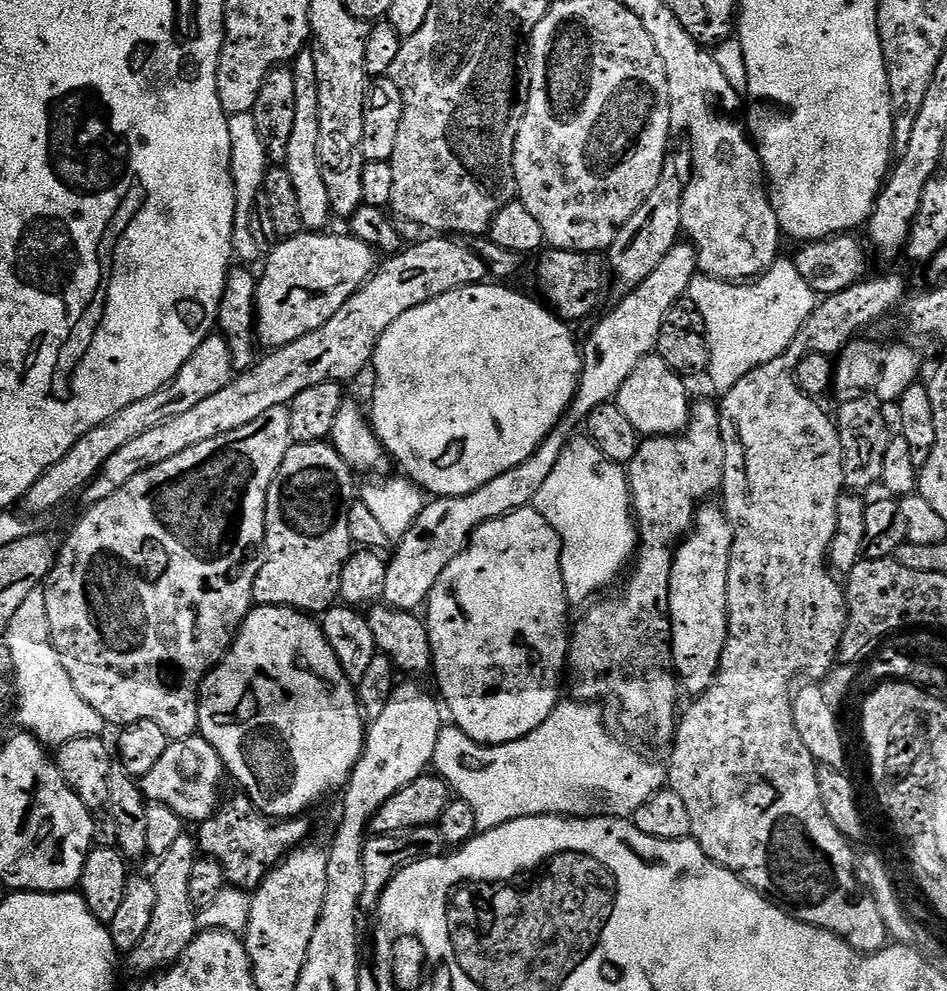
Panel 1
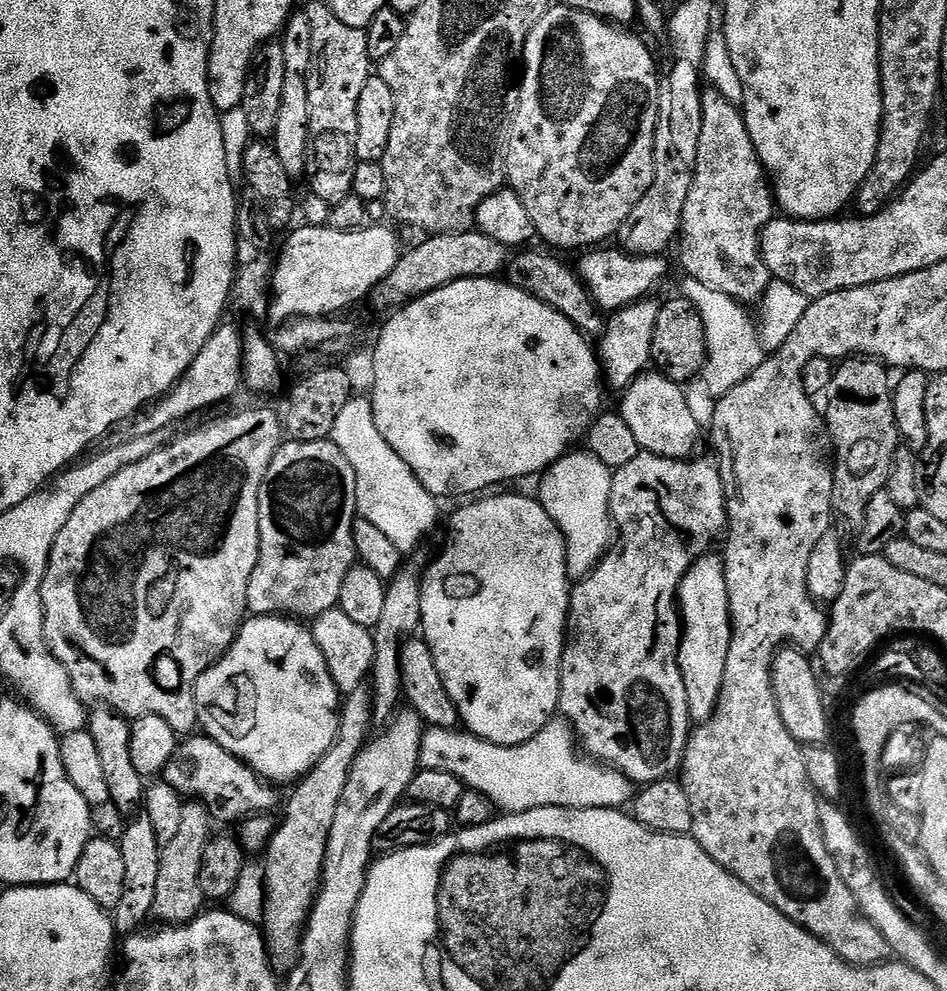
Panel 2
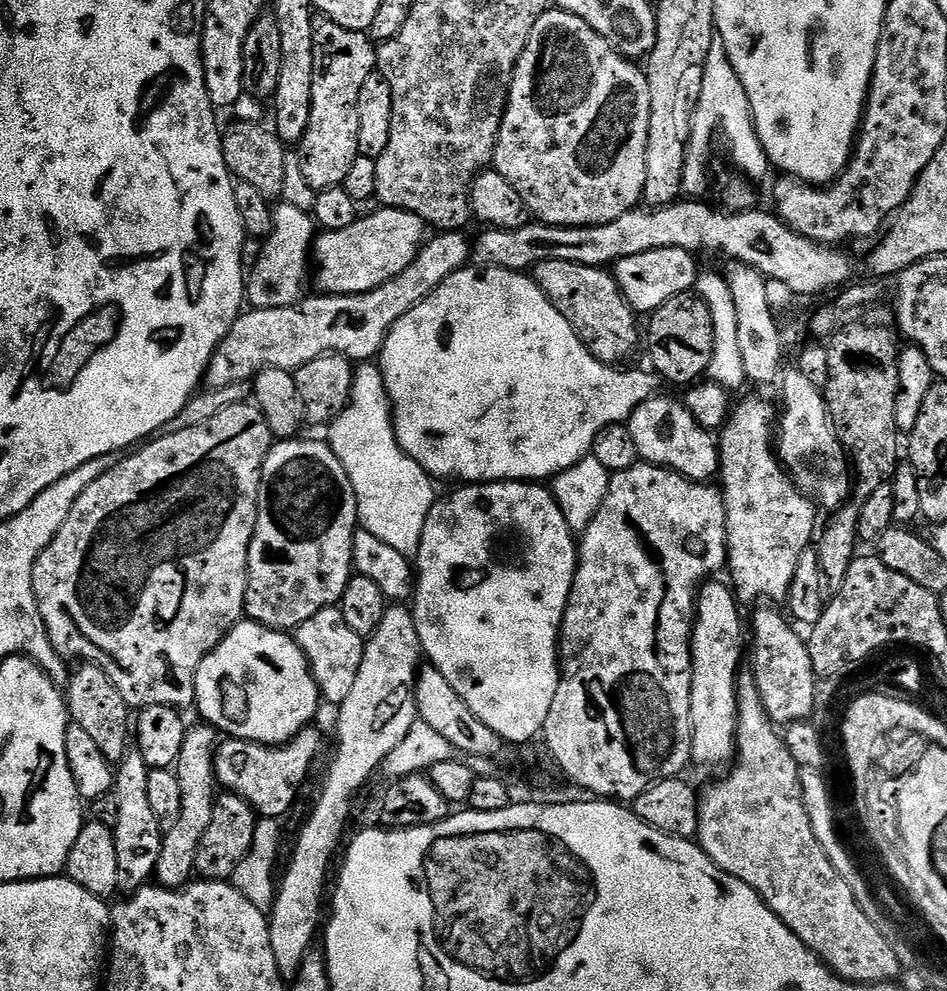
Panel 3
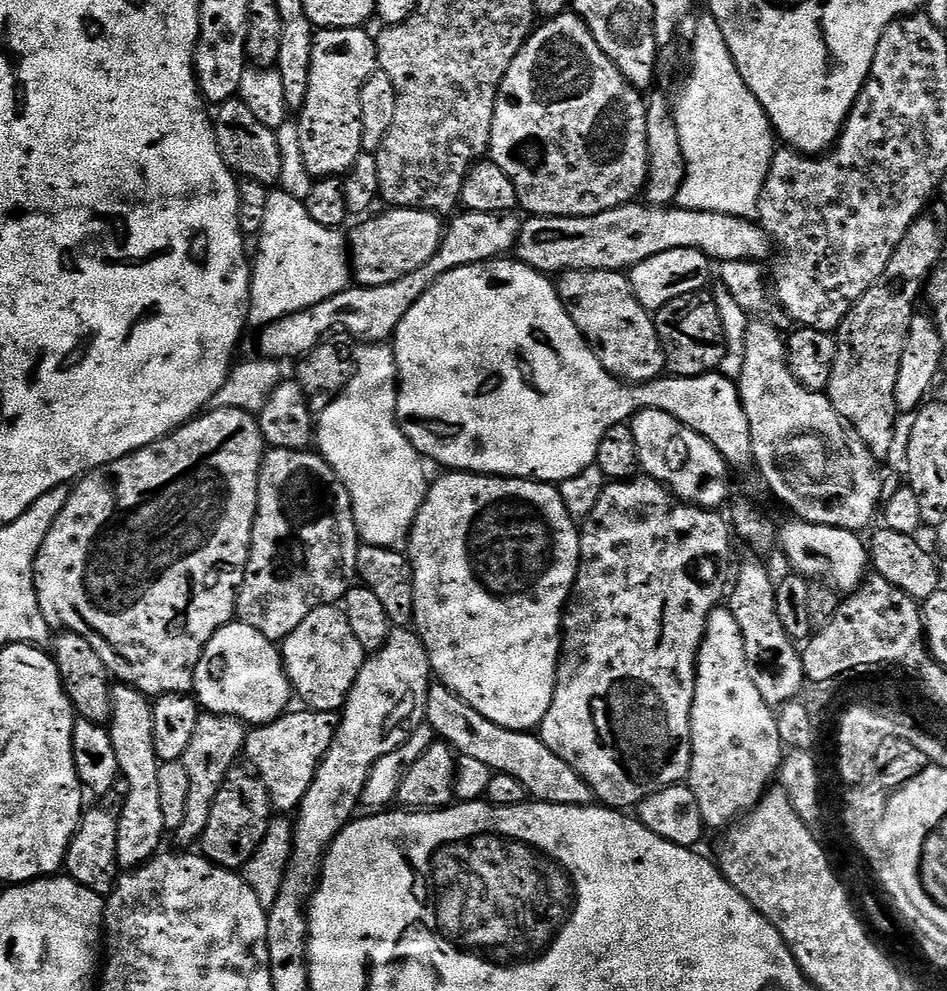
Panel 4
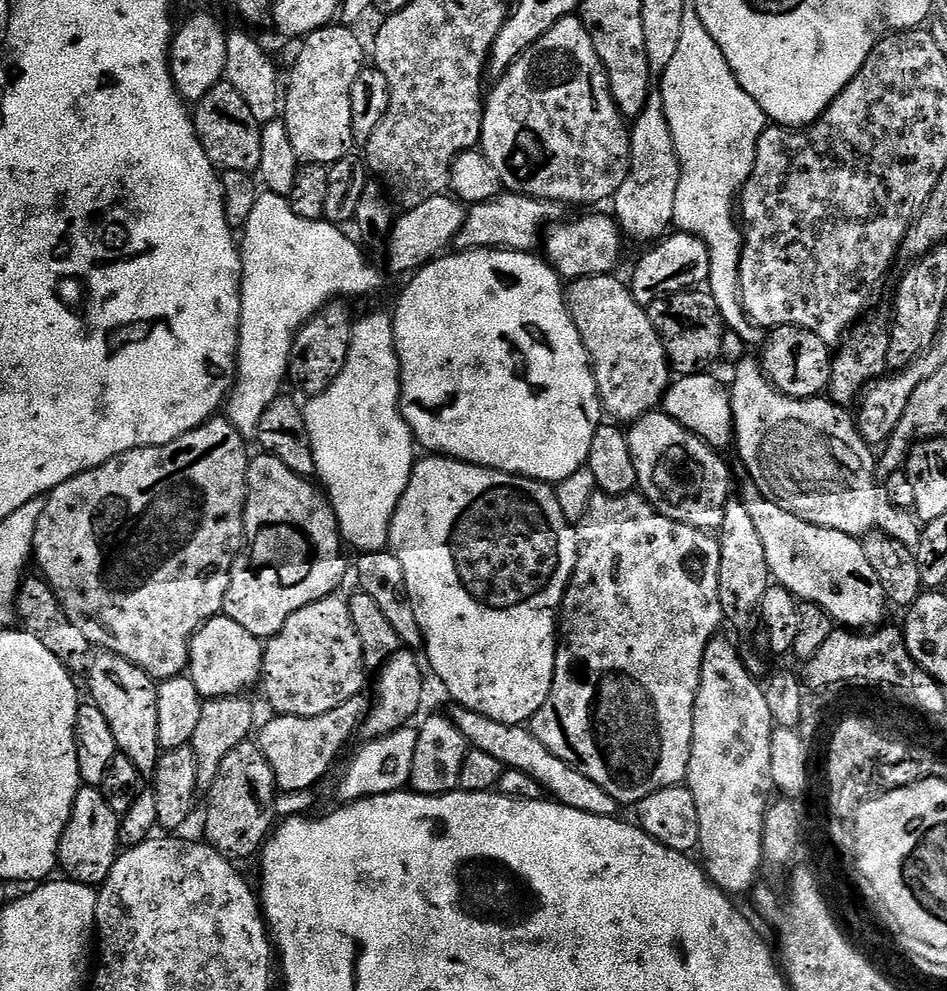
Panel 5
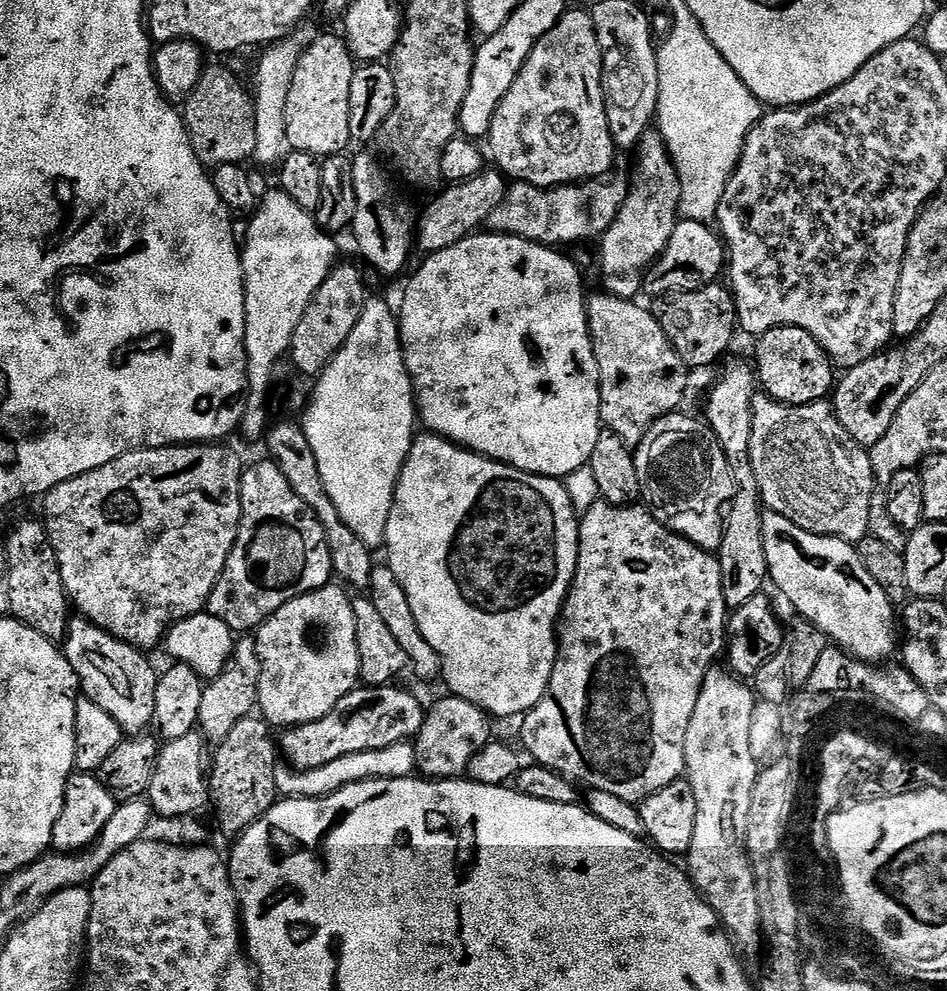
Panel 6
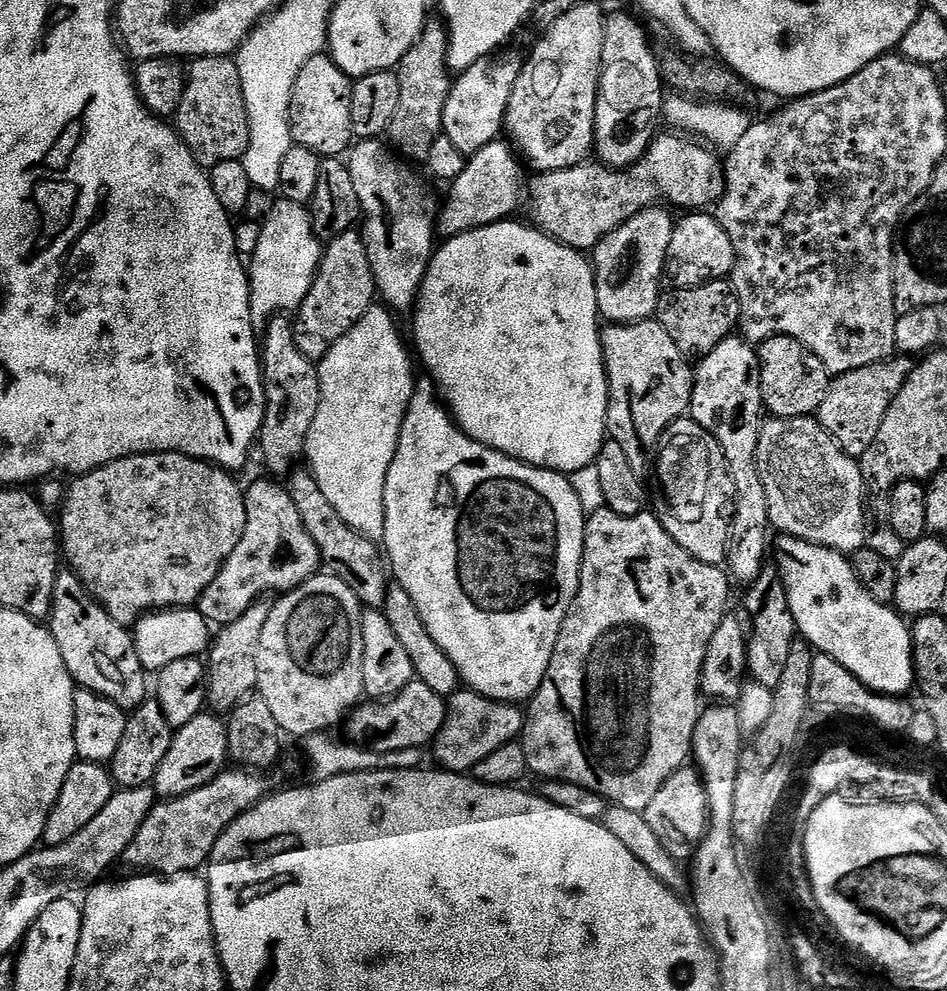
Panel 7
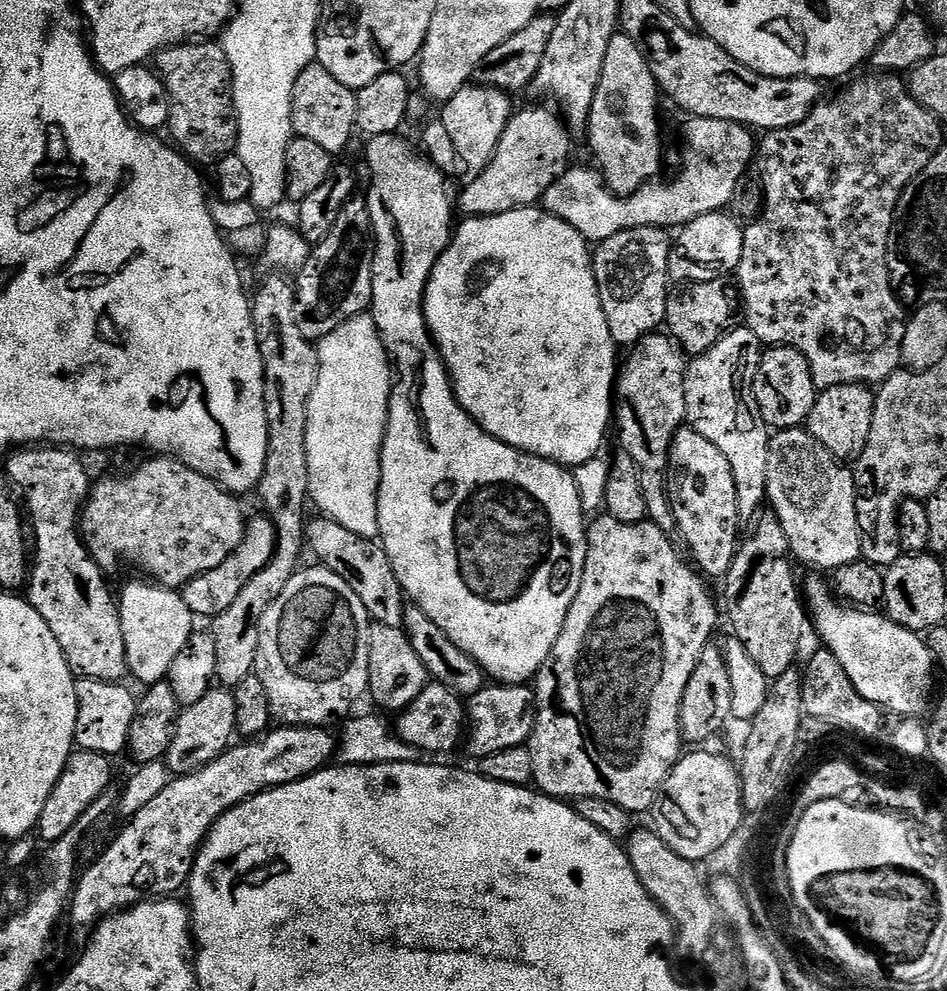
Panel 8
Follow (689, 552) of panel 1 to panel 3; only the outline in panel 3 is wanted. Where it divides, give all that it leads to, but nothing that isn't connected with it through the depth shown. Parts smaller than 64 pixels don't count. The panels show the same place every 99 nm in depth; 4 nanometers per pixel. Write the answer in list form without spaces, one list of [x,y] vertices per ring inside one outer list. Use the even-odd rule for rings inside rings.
[[[708,582],[701,587],[696,598],[696,625],[692,627],[692,693],[690,694],[690,722],[692,723],[692,759],[693,765],[700,768],[720,768],[723,764],[731,765],[736,755],[736,718],[738,709],[736,707],[736,689],[738,687],[738,673],[741,671],[740,655],[746,652],[746,624],[740,621],[741,605],[736,599],[735,591],[727,583],[716,584]]]

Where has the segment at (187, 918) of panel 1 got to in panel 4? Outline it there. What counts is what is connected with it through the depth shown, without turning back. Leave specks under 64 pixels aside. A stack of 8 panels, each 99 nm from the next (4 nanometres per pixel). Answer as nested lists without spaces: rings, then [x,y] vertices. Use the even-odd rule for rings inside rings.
[[[201,711],[198,726],[194,726],[194,734],[186,746],[182,761],[190,787],[186,797],[186,818],[182,818],[182,826],[174,829],[174,836],[180,843],[177,845],[195,845],[206,830],[206,822],[210,822],[210,810],[214,810],[214,798],[218,798],[218,790],[222,790],[228,771],[237,767],[241,759],[245,735],[244,721],[233,716]]]

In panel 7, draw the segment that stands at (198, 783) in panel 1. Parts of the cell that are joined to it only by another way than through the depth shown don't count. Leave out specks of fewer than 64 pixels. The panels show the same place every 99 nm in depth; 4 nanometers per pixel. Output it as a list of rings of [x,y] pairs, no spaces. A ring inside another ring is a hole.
[[[413,678],[397,696],[391,700],[373,700],[361,703],[347,717],[347,739],[357,746],[371,748],[374,752],[397,752],[411,748],[427,749],[448,717],[445,697],[434,694],[426,682]]]

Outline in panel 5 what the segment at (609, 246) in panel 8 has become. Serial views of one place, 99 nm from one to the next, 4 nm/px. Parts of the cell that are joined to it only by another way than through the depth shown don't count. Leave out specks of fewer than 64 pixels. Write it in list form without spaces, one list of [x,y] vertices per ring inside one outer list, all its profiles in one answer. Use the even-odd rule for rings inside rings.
[[[658,90],[648,93],[646,106],[631,121],[630,135],[632,161],[626,182],[622,182],[614,197],[614,216],[629,237],[656,242],[673,227],[674,197],[678,195],[680,181],[680,159],[670,134],[670,122],[666,122],[662,94]]]

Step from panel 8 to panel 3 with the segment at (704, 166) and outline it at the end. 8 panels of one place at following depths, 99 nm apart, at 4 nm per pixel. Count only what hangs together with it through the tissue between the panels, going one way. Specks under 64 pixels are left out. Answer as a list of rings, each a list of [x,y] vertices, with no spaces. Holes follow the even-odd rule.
[[[464,230],[440,232],[421,247],[416,260],[402,274],[372,292],[353,296],[305,295],[295,304],[277,308],[252,308],[237,315],[226,338],[220,341],[206,366],[209,389],[251,381],[264,368],[281,368],[295,373],[297,368],[314,362],[314,358],[338,352],[353,362],[372,362],[384,351],[384,343],[394,325],[414,306],[418,306],[446,278],[469,267],[474,244]]]

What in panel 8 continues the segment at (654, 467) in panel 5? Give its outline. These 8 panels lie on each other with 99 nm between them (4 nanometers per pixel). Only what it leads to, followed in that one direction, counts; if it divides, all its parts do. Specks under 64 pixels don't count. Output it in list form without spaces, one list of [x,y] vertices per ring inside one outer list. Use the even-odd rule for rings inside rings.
[[[691,426],[681,428],[672,438],[670,499],[679,535],[684,535],[696,559],[695,567],[705,577],[727,577],[738,547],[736,531],[742,527],[734,474],[730,470],[730,462],[722,458],[722,450],[718,450],[714,442],[706,442],[706,438],[702,438],[702,434],[695,432]]]

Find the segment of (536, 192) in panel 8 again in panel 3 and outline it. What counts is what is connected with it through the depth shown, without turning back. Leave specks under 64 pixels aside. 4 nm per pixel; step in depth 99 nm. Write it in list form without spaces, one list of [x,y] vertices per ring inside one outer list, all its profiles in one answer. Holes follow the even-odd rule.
[[[381,207],[380,212],[361,215],[346,230],[321,231],[314,240],[314,280],[321,293],[353,296],[372,292],[402,274],[420,253],[425,243],[426,225],[414,214],[400,208]]]

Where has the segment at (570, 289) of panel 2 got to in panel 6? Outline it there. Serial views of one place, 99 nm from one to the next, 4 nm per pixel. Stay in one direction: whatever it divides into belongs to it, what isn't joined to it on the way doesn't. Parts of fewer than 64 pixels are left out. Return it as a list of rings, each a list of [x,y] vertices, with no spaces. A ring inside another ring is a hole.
[[[603,290],[597,291],[597,296],[589,295],[588,329],[592,335],[594,354],[600,371],[600,418],[607,431],[618,434],[629,446],[642,442],[648,432],[648,427],[655,420],[661,420],[681,407],[684,395],[688,392],[689,365],[674,350],[668,340],[668,335],[656,320],[655,311],[643,308],[635,299],[624,299]]]

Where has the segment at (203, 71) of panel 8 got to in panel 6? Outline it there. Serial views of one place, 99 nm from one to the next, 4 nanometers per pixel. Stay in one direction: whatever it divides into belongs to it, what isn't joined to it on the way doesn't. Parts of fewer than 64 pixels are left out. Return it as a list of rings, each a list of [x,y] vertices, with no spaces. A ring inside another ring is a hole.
[[[205,67],[198,86],[182,104],[190,147],[205,166],[244,164],[256,155],[256,106],[244,84],[228,68]]]

